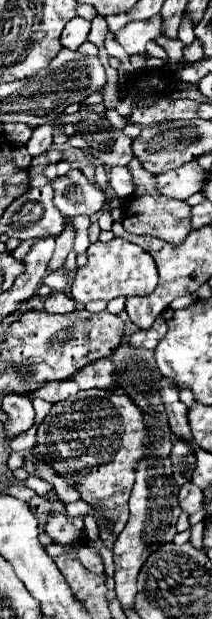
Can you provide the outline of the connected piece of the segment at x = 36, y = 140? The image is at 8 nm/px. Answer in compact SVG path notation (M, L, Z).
M47 123L47 125L41 125L41 127L33 129L33 135L27 141L27 145L25 145L29 155L35 157L35 155L45 153L51 147L51 143L53 143L51 137L53 137L53 123Z

